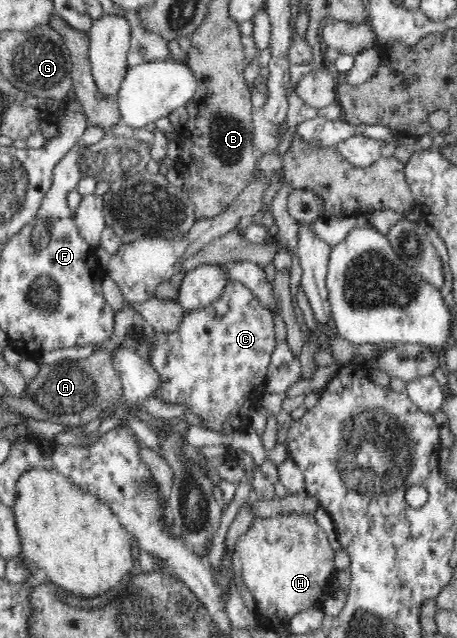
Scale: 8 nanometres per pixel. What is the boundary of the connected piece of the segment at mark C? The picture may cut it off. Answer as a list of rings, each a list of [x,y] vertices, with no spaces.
[[[234,280],[223,287],[222,293],[210,305],[182,313],[183,321],[176,331],[155,333],[156,342],[147,360],[157,373],[157,381],[162,377],[162,389],[158,395],[170,403],[186,403],[190,411],[202,417],[212,431],[234,433],[242,429],[230,429],[230,425],[251,425],[248,411],[252,403],[252,391],[264,383],[270,355],[277,342],[272,316],[271,311],[261,304],[249,286]]]

